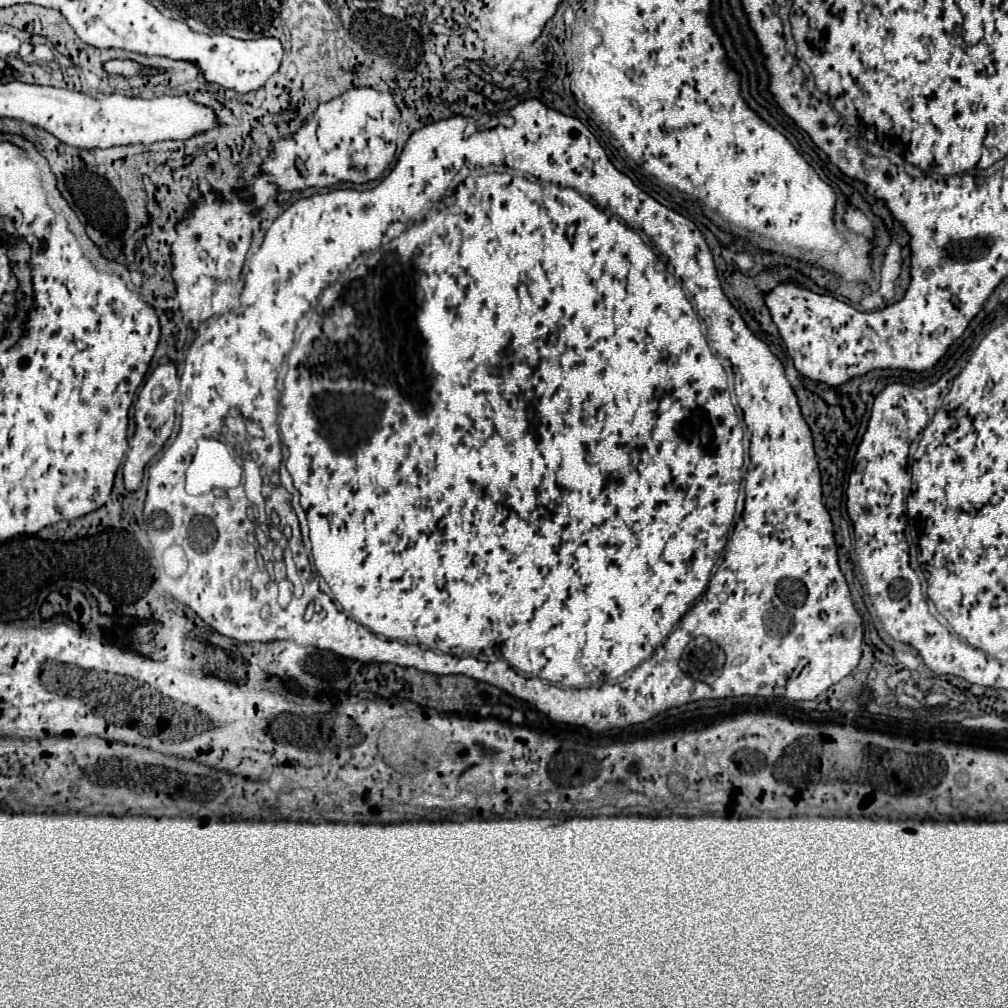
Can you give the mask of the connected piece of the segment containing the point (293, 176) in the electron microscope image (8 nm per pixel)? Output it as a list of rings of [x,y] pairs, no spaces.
[[[353,87],[353,89],[347,89],[343,95],[327,101],[327,103],[321,103],[317,107],[317,111],[313,113],[313,117],[304,122],[301,128],[291,135],[289,139],[275,139],[267,149],[261,149],[257,155],[259,155],[259,173],[261,175],[267,175],[275,185],[277,185],[277,191],[301,191],[301,189],[307,189],[307,187],[329,187],[337,181],[351,181],[351,183],[367,183],[367,181],[373,181],[377,179],[385,167],[393,161],[395,157],[395,143],[397,143],[397,127],[399,127],[399,121],[401,121],[401,113],[391,97],[391,93],[387,91],[377,91],[373,87]]]

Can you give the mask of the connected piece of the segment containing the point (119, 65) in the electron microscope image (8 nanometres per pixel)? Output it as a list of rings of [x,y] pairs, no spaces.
[[[109,61],[109,63],[105,63],[105,71],[109,71],[109,73],[117,73],[117,75],[125,75],[125,77],[131,77],[131,75],[135,75],[135,73],[141,73],[141,71],[145,71],[141,65],[137,65],[137,63],[133,63],[133,61]]]

